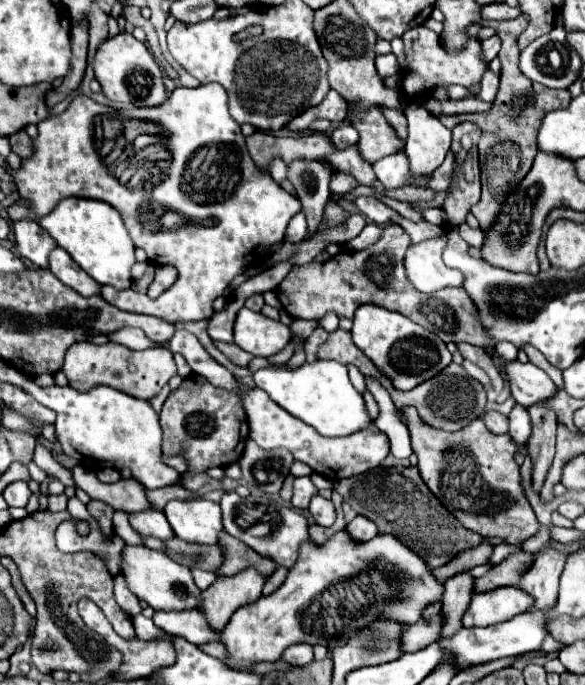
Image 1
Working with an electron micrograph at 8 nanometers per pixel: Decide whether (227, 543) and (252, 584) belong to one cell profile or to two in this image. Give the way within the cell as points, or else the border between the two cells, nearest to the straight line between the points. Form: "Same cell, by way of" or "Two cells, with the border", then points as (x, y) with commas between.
Two cells, with the border (217, 577), (236, 576), (236, 574), (246, 571), (248, 568), (255, 568), (265, 579)

